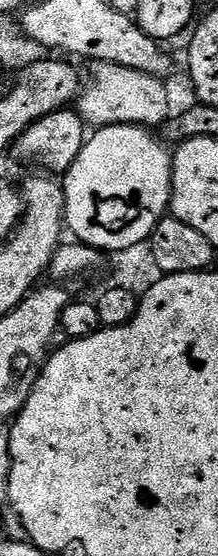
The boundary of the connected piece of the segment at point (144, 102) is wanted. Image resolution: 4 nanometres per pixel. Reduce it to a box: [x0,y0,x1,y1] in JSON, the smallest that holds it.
[75,63,170,130]

